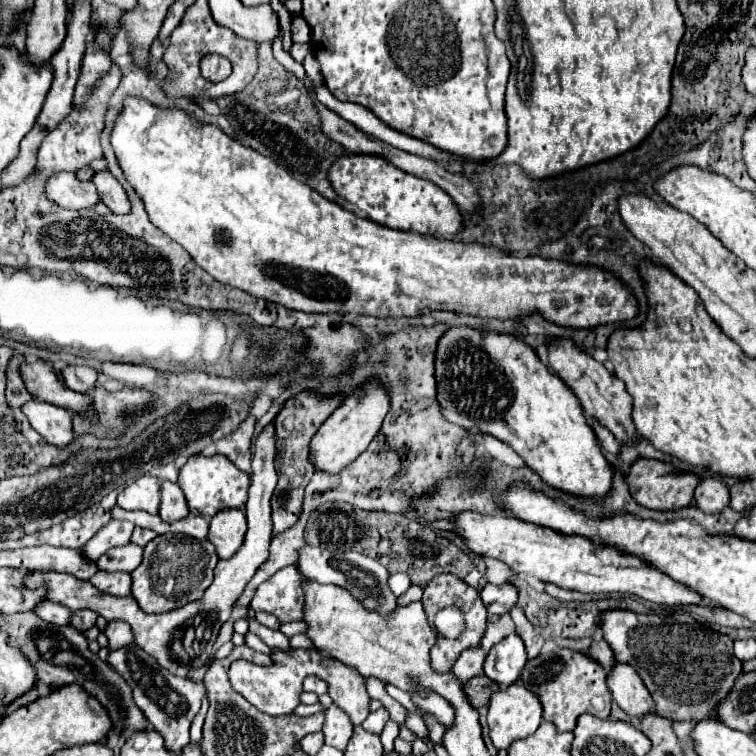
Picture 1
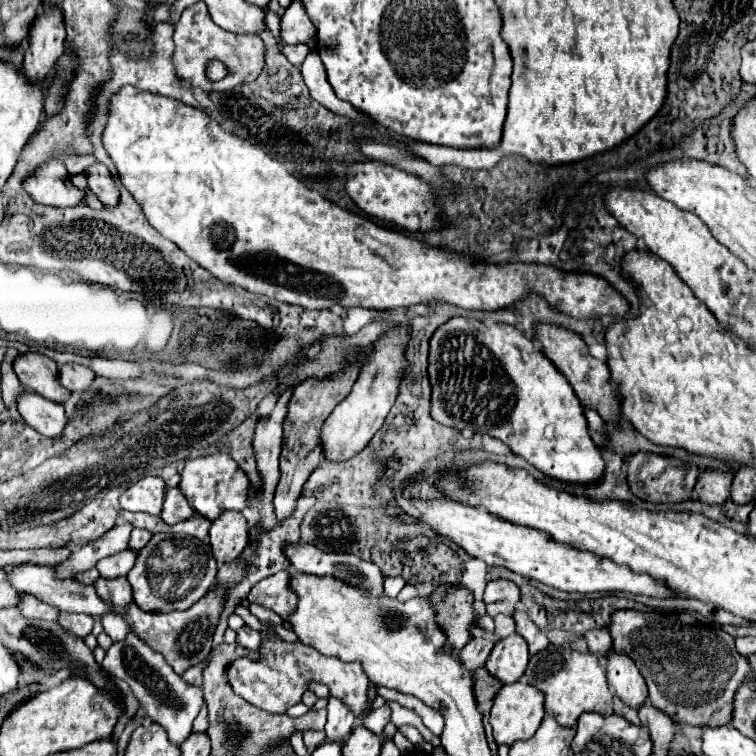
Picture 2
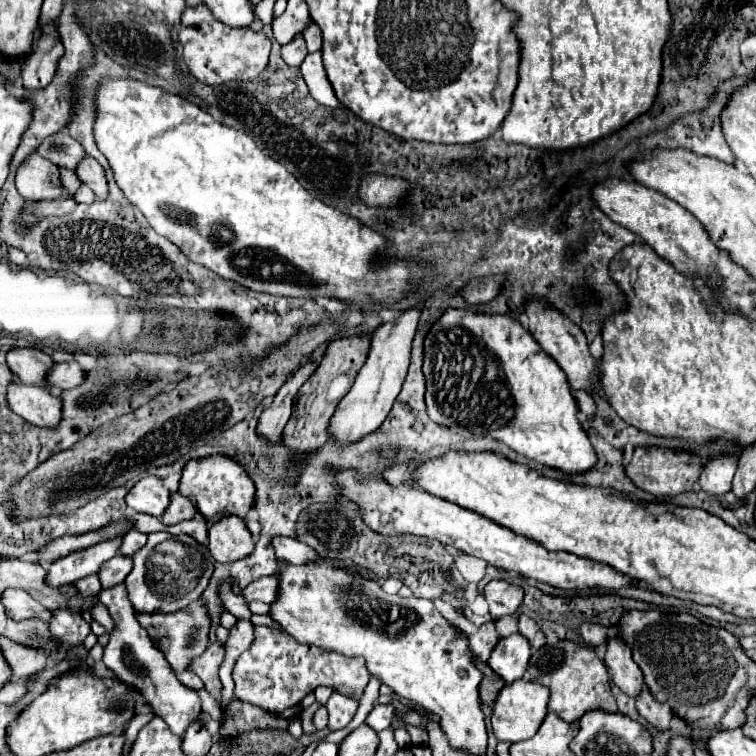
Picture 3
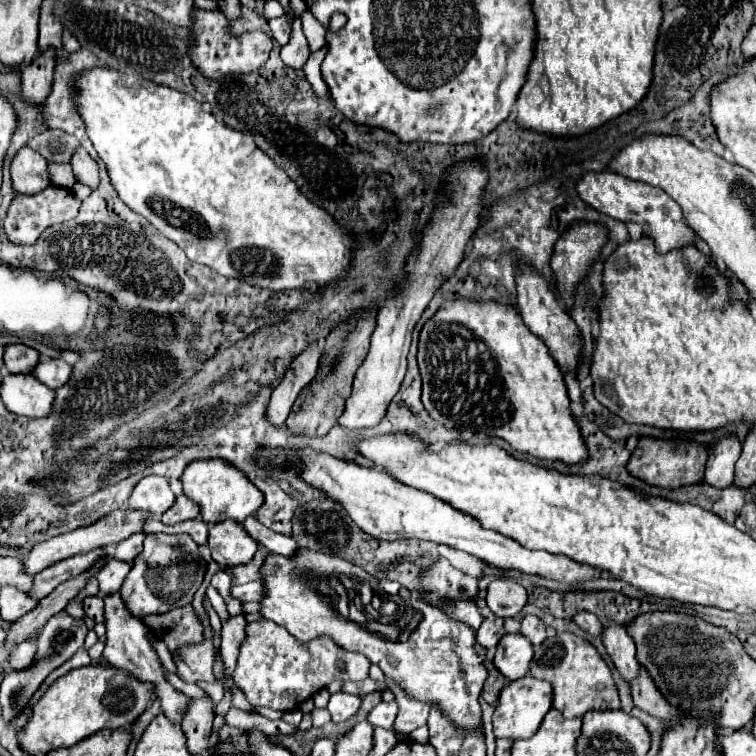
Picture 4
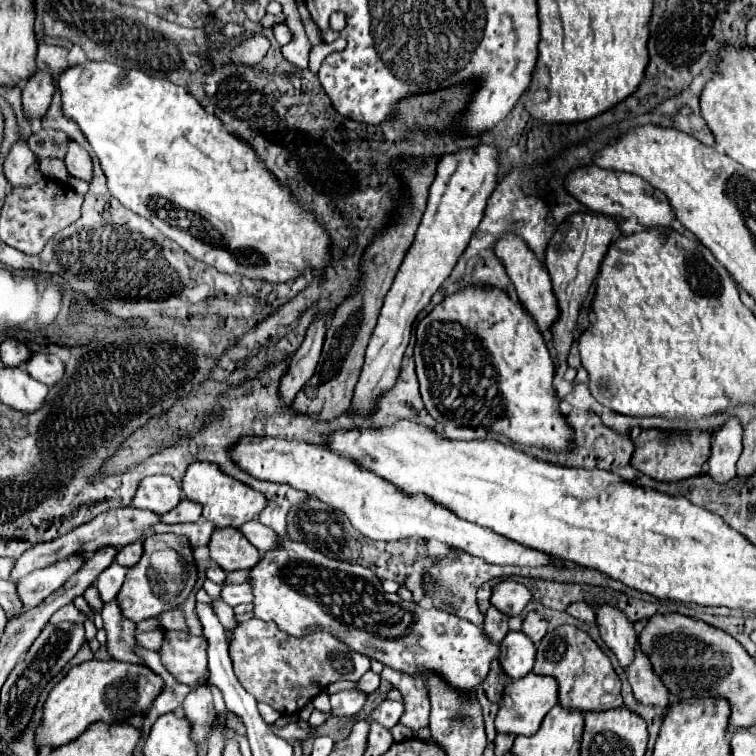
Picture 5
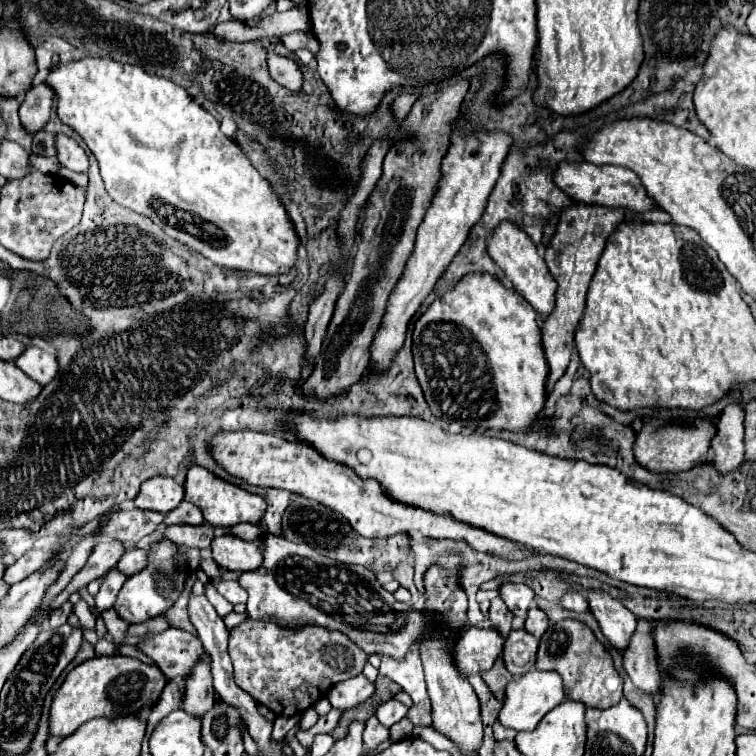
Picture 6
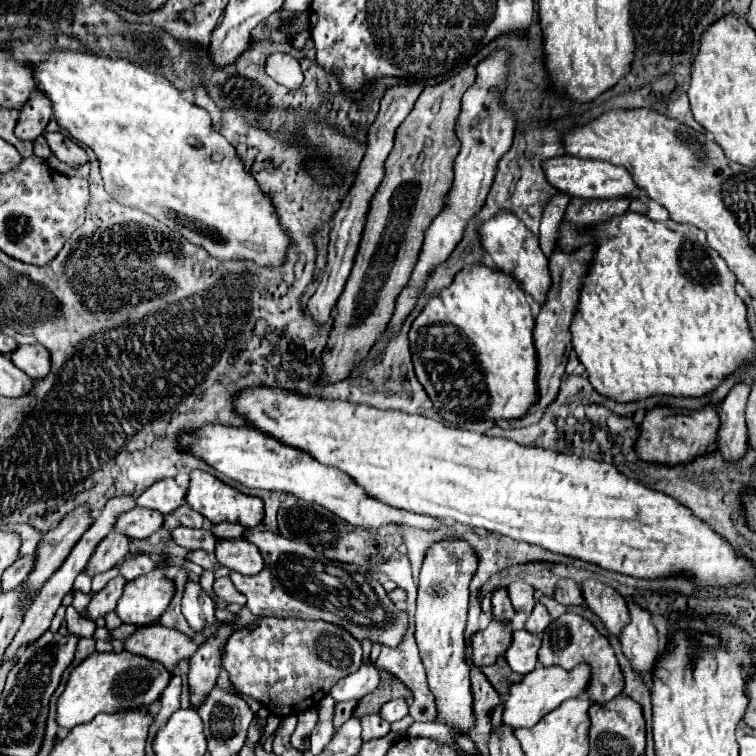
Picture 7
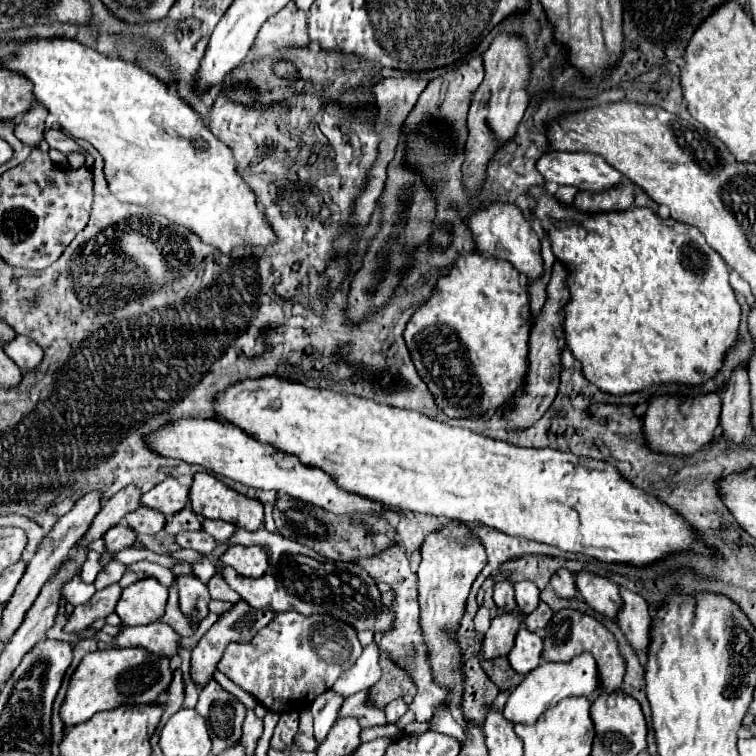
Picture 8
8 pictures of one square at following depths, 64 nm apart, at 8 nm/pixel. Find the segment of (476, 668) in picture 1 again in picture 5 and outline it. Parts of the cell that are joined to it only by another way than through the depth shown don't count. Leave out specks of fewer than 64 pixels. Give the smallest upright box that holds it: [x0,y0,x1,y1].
[482,606,508,644]

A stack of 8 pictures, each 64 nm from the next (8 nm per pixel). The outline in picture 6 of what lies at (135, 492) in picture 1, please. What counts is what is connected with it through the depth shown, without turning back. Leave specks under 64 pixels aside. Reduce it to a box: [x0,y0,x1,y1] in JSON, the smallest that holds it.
[134,476,184,514]

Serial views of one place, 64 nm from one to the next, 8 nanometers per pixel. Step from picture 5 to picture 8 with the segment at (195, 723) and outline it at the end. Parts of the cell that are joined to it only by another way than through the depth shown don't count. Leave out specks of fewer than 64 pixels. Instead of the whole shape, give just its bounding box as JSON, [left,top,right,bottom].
[190,602,274,688]

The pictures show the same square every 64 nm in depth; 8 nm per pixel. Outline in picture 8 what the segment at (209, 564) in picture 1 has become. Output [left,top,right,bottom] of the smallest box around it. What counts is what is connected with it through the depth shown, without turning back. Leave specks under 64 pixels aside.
[116,578,168,626]

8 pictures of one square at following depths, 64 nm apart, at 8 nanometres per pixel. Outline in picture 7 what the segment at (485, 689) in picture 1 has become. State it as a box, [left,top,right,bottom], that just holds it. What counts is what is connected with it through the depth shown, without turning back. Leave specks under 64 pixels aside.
[480,656,522,700]

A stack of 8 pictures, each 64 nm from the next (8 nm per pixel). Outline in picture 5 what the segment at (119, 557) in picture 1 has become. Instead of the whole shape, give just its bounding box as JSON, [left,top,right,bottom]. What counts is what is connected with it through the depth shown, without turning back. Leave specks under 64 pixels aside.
[96,562,128,602]

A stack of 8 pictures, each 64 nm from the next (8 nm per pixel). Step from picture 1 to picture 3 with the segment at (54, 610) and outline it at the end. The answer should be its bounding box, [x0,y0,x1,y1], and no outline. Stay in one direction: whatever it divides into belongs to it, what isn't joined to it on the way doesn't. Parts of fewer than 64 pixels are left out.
[2,590,52,622]

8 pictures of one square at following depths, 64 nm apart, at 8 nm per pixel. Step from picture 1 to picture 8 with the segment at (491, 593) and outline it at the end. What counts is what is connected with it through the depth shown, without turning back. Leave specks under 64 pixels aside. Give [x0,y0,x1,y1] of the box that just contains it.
[514,580,540,614]

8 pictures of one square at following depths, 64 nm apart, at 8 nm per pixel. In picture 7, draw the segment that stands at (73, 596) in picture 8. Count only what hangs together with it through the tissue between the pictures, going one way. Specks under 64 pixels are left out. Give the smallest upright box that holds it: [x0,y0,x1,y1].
[72,592,90,618]

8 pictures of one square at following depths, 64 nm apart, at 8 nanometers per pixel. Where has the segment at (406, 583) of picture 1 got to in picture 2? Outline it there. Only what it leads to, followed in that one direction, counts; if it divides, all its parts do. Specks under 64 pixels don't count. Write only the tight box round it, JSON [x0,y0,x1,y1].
[384,576,406,598]

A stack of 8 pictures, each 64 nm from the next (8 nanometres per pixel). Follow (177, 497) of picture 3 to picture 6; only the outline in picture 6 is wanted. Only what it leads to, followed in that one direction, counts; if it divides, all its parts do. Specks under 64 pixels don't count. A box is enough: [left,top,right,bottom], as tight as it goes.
[164,502,204,526]

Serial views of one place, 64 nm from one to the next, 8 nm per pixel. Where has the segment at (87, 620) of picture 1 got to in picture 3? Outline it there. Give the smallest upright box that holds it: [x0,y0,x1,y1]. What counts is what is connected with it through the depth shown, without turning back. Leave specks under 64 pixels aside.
[50,610,90,646]

